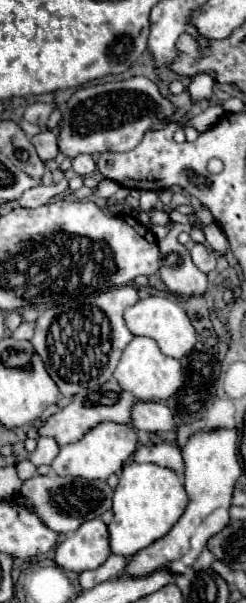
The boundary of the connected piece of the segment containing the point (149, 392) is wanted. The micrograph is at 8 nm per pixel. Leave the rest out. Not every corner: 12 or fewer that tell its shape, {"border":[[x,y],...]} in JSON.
{"border":[[134,337],[114,379],[142,401],[166,401],[182,367],[154,339]]}

